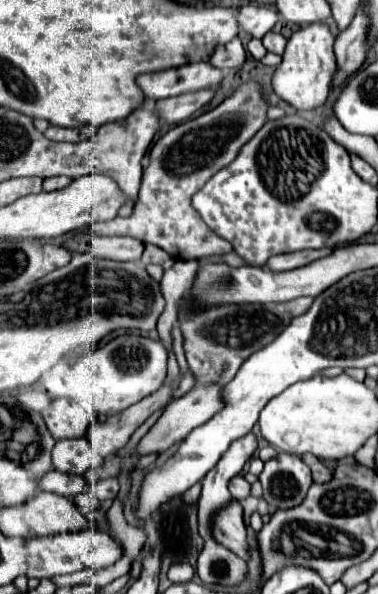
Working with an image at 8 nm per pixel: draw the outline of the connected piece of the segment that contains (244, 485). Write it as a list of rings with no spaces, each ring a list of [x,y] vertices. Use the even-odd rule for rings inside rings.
[[[235,476],[229,482],[229,490],[235,500],[245,500],[251,494],[251,484],[243,476]]]

